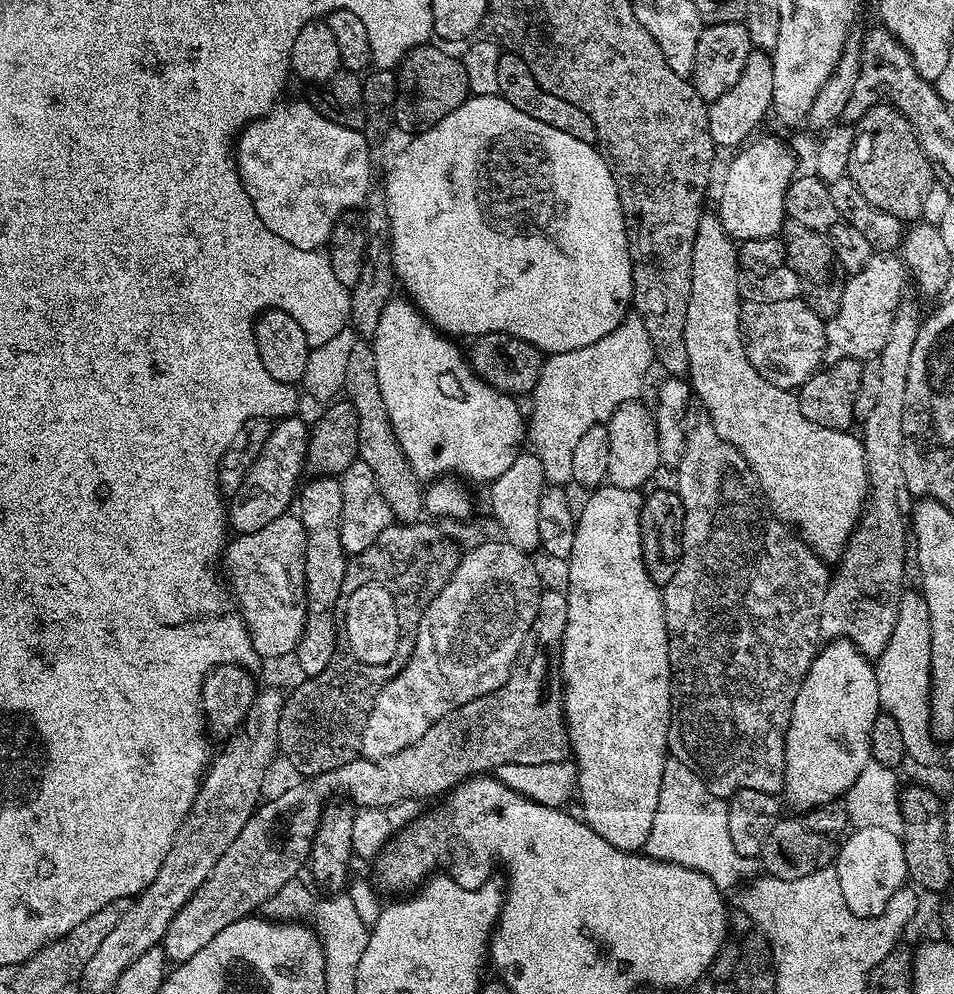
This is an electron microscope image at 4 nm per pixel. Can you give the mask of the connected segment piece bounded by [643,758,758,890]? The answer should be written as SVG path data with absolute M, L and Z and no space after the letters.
M671 758L664 762L658 810L654 810L654 826L650 826L650 838L644 843L643 851L654 860L686 866L706 874L706 878L710 878L710 882L721 890L736 888L740 883L743 885L758 872L758 864L753 857L743 856L734 850L727 803L721 797L710 794L710 790L706 790L706 782L702 782L690 766L682 766L682 762Z

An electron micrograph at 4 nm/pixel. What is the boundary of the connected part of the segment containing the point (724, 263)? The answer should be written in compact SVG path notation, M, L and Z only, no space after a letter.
M705 214L698 222L698 234L694 238L694 250L692 251L692 281L690 282L690 302L686 306L686 326L684 327L684 337L686 338L686 358L688 359L687 379L692 385L695 399L704 405L705 410L710 414L710 422L714 422L714 430L726 442L730 442L746 458L746 462L751 466L756 481L760 483L760 490L764 493L765 501L769 508L782 523L795 530L800 537L807 542L814 551L825 560L825 562L839 561L848 544L848 539L852 536L852 531L856 529L856 524L860 520L860 515L864 512L864 505L868 503L868 471L866 470L866 458L864 457L864 442L859 435L855 436L855 431L830 430L826 426L818 426L802 414L802 406L795 391L781 386L779 383L771 384L763 376L761 369L748 359L748 349L744 346L744 336L740 332L740 305L742 303L738 294L738 274L741 272L739 264L736 262L737 245L723 229L722 222L716 214Z

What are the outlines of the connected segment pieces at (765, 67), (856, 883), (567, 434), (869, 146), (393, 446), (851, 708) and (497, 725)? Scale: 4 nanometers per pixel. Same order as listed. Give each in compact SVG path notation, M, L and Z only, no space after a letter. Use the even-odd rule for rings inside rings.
M754 50L750 58L746 58L746 66L742 69L742 75L722 98L711 101L708 104L708 121L710 122L710 138L717 149L741 147L753 135L752 131L764 120L764 115L769 115L774 98L774 66L772 57L767 51Z
M866 826L849 831L843 837L842 843L844 845L835 853L834 867L844 901L857 916L881 916L888 911L890 898L894 898L896 891L905 887L908 880L903 839L890 834L890 830Z
M635 314L625 316L618 327L606 334L606 338L598 338L598 342L590 342L590 346L582 346L582 350L551 353L545 359L536 388L530 393L532 416L530 412L526 420L526 440L531 451L535 452L536 457L542 462L544 479L549 485L564 486L571 481L574 446L578 446L582 434L586 434L590 426L604 424L612 411L622 402L637 399L651 368L654 368L654 357L650 346L650 334L646 334L642 318Z
M887 102L873 105L873 108L865 107L855 121L856 137L854 150L850 150L848 176L865 195L866 202L886 214L896 215L903 222L915 221L932 192L934 166L926 158L910 122L900 109Z
M358 338L351 347L342 392L357 411L358 459L366 462L366 466L370 466L374 482L378 482L378 490L382 490L382 498L386 498L393 517L401 524L417 523L425 515L424 488L414 474L410 462L406 462L402 446L398 446L394 426L390 426L390 414L386 414L386 405L382 403L382 390L378 390L378 370L374 370L374 350L367 339Z
M849 640L827 641L817 651L798 690L798 698L794 698L794 710L790 714L784 743L786 762L783 799L788 799L799 810L817 808L831 800L841 799L850 790L850 786L854 786L858 774L862 774L862 770L872 760L870 726L874 726L874 718L881 715L881 712L878 678L873 661L862 655Z
M541 591L538 598L538 614L534 614L534 622L530 622L530 630L518 650L518 658L502 686L482 698L474 698L466 702L466 706L458 706L450 714L438 718L418 742L406 746L406 750L398 750L398 754L390 754L381 760L365 760L357 758L346 762L346 766L338 766L338 770L330 770L326 774L318 774L311 778L301 779L301 784L285 790L281 796L273 800L265 799L256 811L242 826L242 834L226 846L226 854L218 858L214 870L198 886L198 890L185 902L182 910L164 934L162 947L164 955L173 965L186 962L193 954L198 954L206 942L218 935L218 930L226 930L230 922L238 922L242 918L253 915L266 902L266 898L278 894L286 882L297 879L302 869L296 865L301 860L309 863L312 842L319 828L320 818L325 805L339 793L347 798L357 809L388 808L403 800L424 801L426 796L440 796L451 793L462 780L473 776L491 773L496 768L510 763L525 765L541 765L543 763L562 763L570 756L568 743L568 723L564 720L564 694L560 678L560 651L566 634L566 610L568 598L563 591ZM276 827L284 827L284 845L280 848L280 856L276 856Z

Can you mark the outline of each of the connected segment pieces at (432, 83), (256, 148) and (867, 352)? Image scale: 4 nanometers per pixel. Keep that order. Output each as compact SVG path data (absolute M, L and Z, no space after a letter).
M431 43L410 50L399 61L396 72L396 101L392 107L394 124L397 129L415 134L424 132L430 126L442 122L450 110L458 110L470 93L466 82L466 70L459 59Z
M286 100L277 103L276 107L271 108L267 116L263 116L260 120L251 120L249 124L244 125L240 129L234 141L236 169L240 171L240 180L244 183L244 189L254 206L256 216L262 218L262 222L271 232L278 234L278 238L290 242L292 248L320 250L327 245L331 231L334 230L335 221L344 213L359 209L367 201L369 191L373 187L372 156L368 153L370 151L370 145L367 138L364 137L363 131L347 129L346 126L340 126L336 122L332 122L330 118L324 117L317 110L315 103L308 102L308 104L303 104L300 100Z
M873 251L870 262L866 262L860 272L853 272L844 280L842 302L833 316L827 317L831 359L863 361L877 355L890 338L890 326L905 299L904 287L907 284L910 284L910 273L899 255Z

